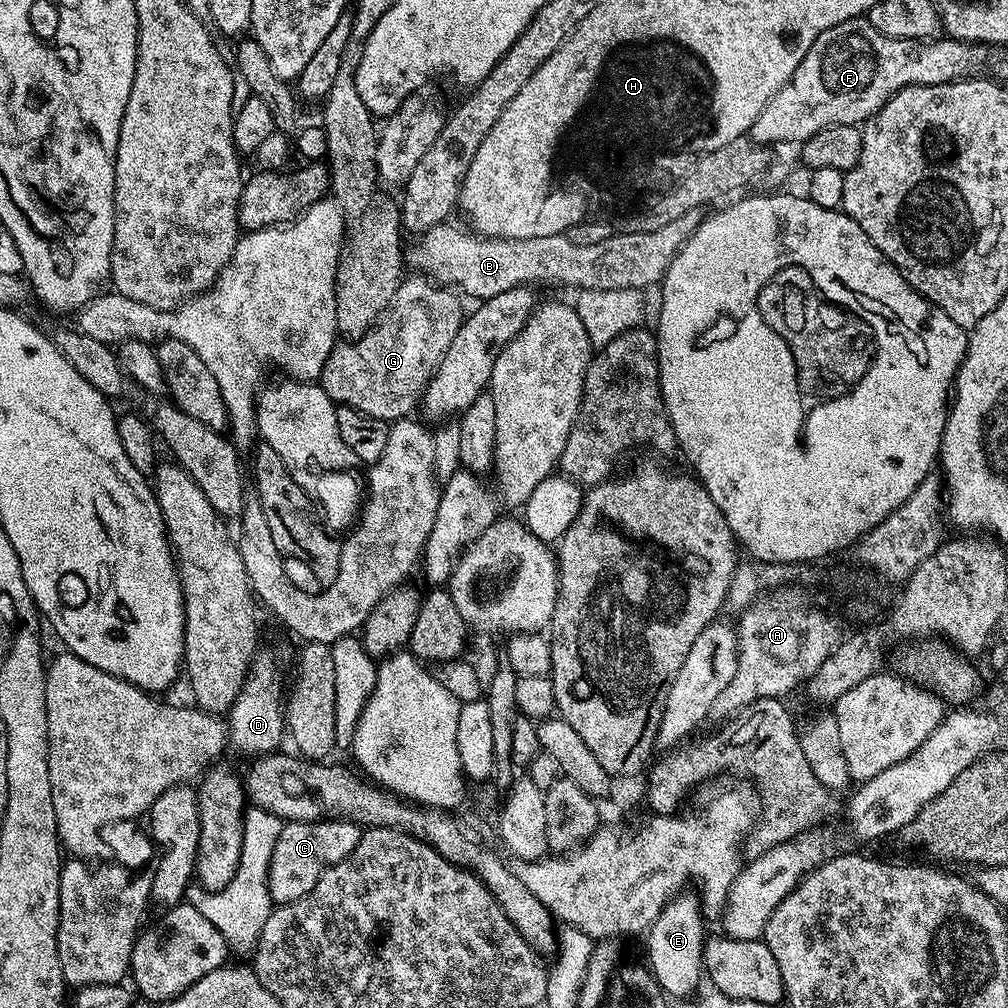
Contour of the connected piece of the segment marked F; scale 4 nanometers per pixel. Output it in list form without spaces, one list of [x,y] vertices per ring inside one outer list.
[[[853,18],[846,22],[838,22],[838,26],[830,26],[830,30],[822,30],[818,38],[806,50],[806,58],[798,62],[798,70],[768,99],[768,105],[752,124],[751,139],[765,146],[772,144],[795,144],[800,146],[804,141],[818,134],[823,128],[835,124],[863,125],[869,120],[898,90],[909,88],[915,84],[934,86],[955,80],[967,80],[975,77],[980,68],[980,59],[985,49],[978,44],[967,44],[964,40],[936,38],[931,42],[900,40],[896,36],[884,36],[867,18]]]

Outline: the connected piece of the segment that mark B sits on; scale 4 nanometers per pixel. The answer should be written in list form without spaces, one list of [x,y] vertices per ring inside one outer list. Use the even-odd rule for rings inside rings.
[[[695,208],[682,218],[665,220],[657,223],[649,232],[620,232],[617,231],[606,242],[598,242],[595,246],[578,246],[578,242],[570,242],[567,234],[547,236],[546,238],[502,238],[471,234],[467,236],[460,228],[451,228],[451,223],[445,222],[434,226],[423,233],[412,245],[407,245],[403,253],[404,263],[413,273],[428,277],[429,280],[441,285],[451,286],[459,290],[465,297],[473,296],[473,301],[489,300],[506,290],[514,290],[536,284],[565,284],[575,290],[626,290],[659,285],[664,279],[670,262],[680,252],[680,248],[689,238],[702,219],[701,209]]]

